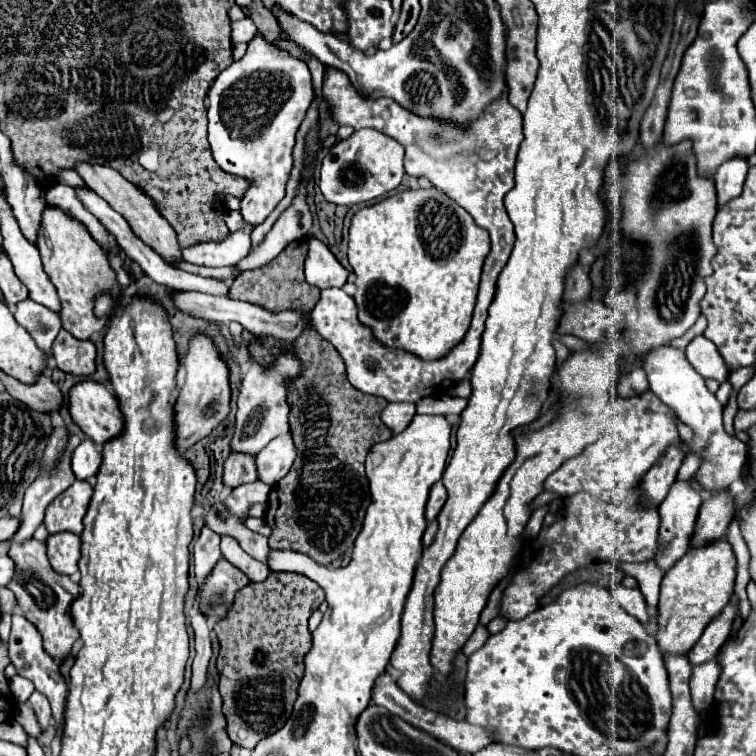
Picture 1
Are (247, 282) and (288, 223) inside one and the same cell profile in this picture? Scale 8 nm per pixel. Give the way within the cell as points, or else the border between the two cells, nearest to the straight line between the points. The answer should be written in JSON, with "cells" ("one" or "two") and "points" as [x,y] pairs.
{"cells":"two","points":[[235,276],[241,275],[247,270],[257,269],[271,263],[272,259],[275,259],[290,243],[305,239]]}

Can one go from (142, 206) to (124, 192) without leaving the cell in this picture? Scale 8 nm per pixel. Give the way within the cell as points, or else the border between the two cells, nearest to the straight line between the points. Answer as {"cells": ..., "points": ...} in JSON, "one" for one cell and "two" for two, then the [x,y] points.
{"cells":"one","points":[[134,196]]}

